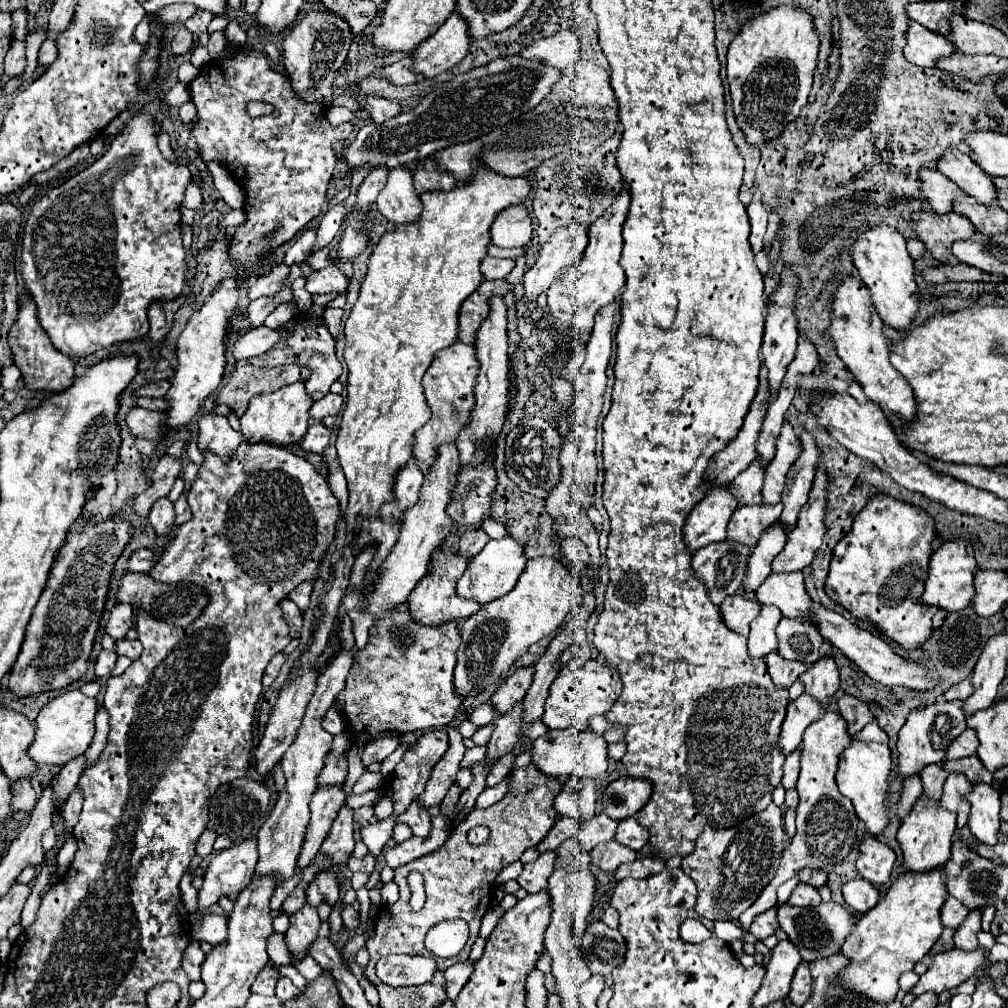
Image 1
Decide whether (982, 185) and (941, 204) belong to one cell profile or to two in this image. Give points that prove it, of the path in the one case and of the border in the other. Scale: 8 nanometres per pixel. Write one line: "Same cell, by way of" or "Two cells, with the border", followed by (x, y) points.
Two cells, with the border (936, 170), (939, 170), (945, 177), (948, 177), (948, 180), (954, 181), (959, 185), (966, 193), (966, 196)

